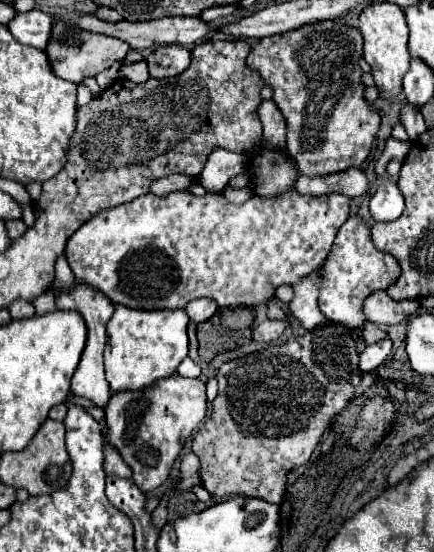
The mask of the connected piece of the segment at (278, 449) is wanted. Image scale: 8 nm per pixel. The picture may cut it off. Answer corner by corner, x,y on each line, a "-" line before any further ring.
324,325
324,327
318,327
316,331
306,331
306,333
300,333
298,337
286,341
284,345
272,345
272,347
266,347
258,353
252,353
252,355
246,355
242,359
236,359
236,361
228,361
224,363
220,369
218,369
218,397
216,397
216,403
212,401
212,413
210,417
206,419
204,423
204,429
200,429
196,435
194,435
194,441
192,441
192,453
200,459
200,479
202,479
202,485
204,489
210,493
210,495
218,495
218,497
226,497
226,495
242,495
242,497
256,497
256,499
264,499
268,503
282,503
284,499
284,491
286,491
286,477
288,473
294,469
294,467
300,467
300,465
306,465
312,451
316,449
322,433
326,431
326,427
332,423
332,419
348,405
348,401
352,399
354,395
354,389
356,385
360,385
362,381
362,373
358,369
358,339
354,339
350,335
350,331
346,331
344,327
340,325

